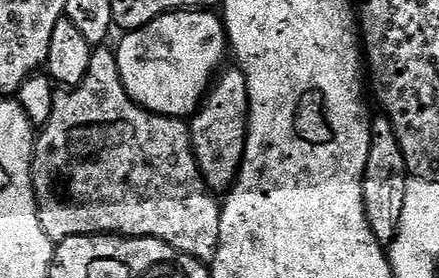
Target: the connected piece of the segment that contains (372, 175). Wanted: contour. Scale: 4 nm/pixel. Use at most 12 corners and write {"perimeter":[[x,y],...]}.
{"perimeter":[[385,114],[370,122],[363,205],[371,233],[392,244],[410,181]]}

